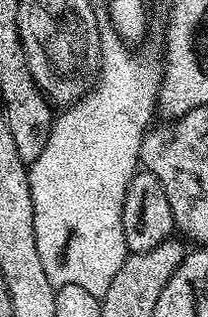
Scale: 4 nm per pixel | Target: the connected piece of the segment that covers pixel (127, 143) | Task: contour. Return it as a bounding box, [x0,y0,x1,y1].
[28,23,160,298]

